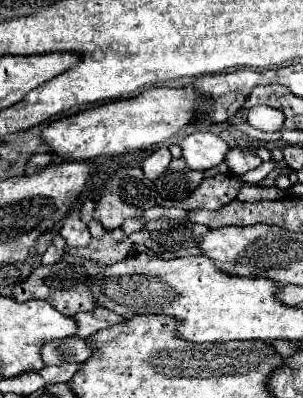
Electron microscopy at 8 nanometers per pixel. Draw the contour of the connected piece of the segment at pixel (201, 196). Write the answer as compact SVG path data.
M217 173L213 177L205 177L203 183L191 193L191 197L177 203L177 205L187 211L191 211L191 209L219 209L237 197L241 185L243 185L241 179L227 175L227 173Z

